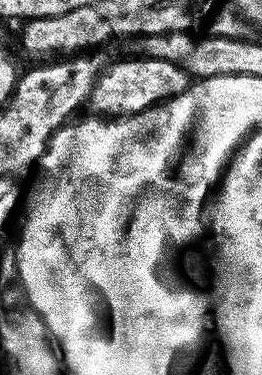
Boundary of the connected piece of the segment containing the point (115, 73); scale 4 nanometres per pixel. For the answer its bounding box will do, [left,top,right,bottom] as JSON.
[94,56,190,118]

